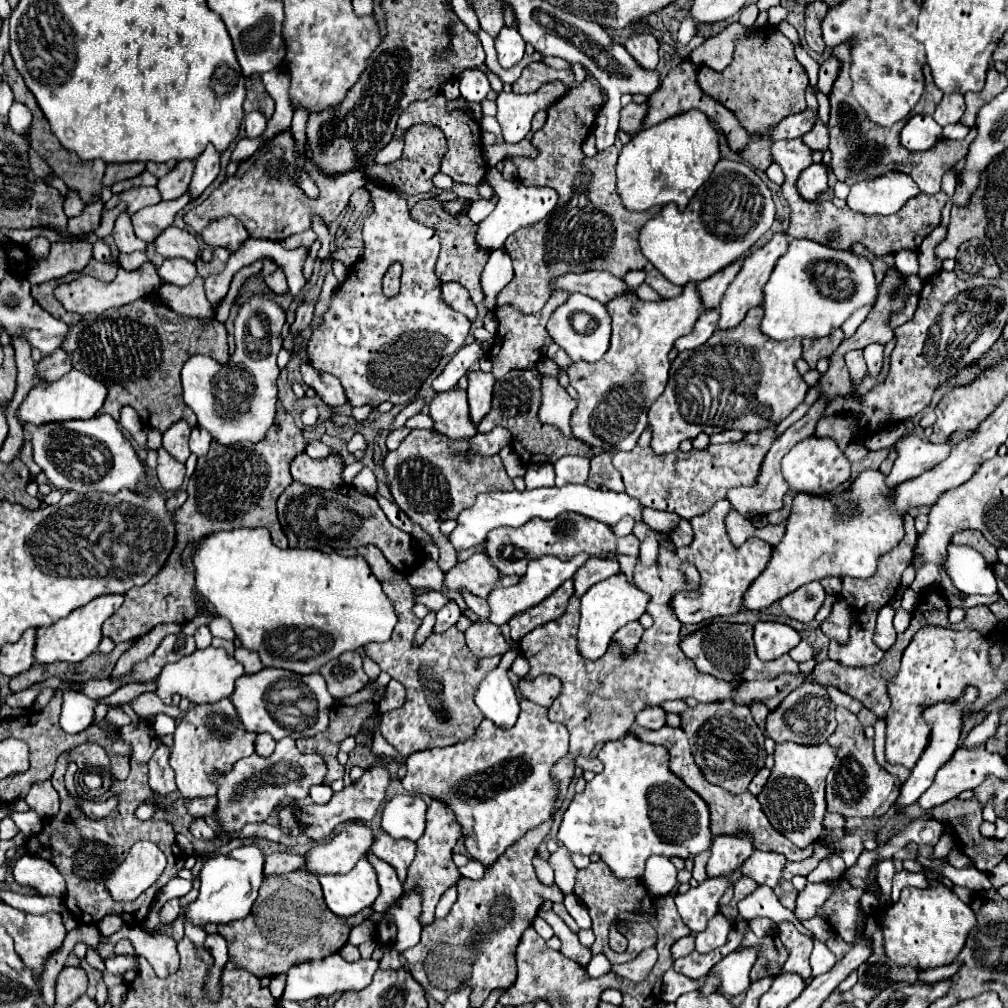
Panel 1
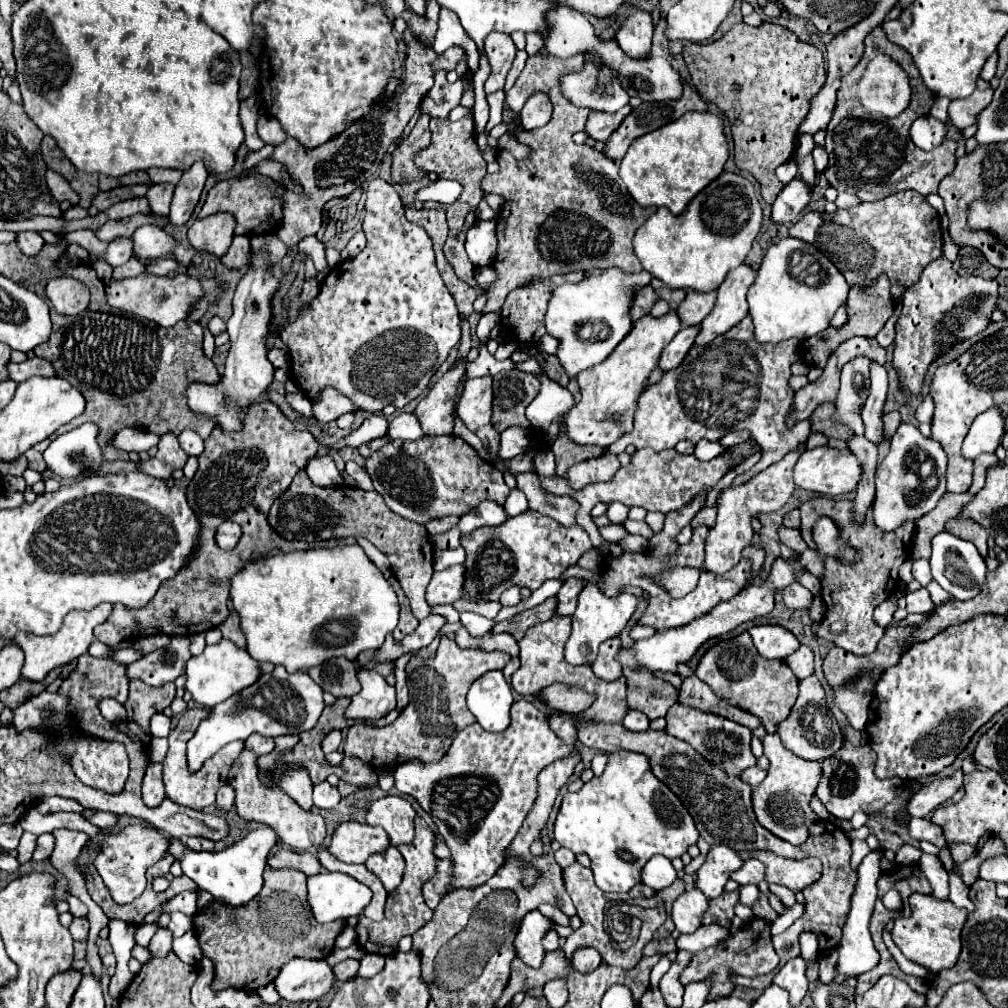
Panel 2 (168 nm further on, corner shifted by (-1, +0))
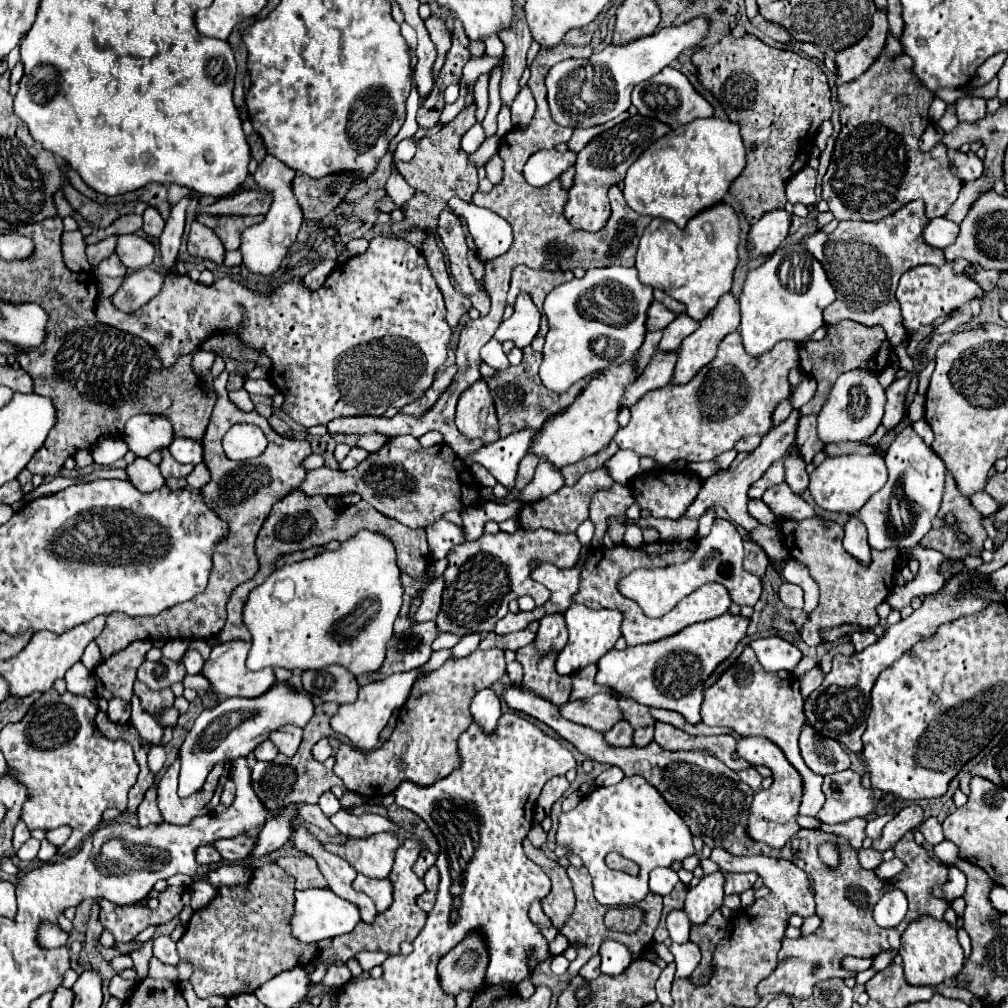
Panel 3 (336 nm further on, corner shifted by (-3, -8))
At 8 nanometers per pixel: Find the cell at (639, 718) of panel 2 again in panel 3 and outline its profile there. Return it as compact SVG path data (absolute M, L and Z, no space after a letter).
M621 720L605 734L605 740L613 746L631 746L633 744L633 726L627 720Z

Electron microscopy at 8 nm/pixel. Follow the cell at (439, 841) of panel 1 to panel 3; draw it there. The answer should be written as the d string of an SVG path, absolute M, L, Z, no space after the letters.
M407 838L407 840L399 846L397 856L395 856L393 870L391 870L391 874L389 874L389 878L391 878L391 882L393 882L393 886L395 886L395 892L393 892L393 898L395 898L395 900L393 900L393 904L389 906L389 910L383 912L383 914L379 914L375 924L369 926L369 924L365 924L365 922L359 922L357 928L355 928L353 932L349 932L347 936L335 938L333 944L331 944L331 948L321 950L321 956L315 960L315 964L307 966L311 972L315 970L317 964L325 962L325 960L331 958L331 956L333 956L335 962L339 962L339 960L345 962L345 960L357 956L357 954L363 952L363 950L369 950L369 952L385 952L385 954L389 954L389 956L391 956L391 954L399 954L399 944L401 944L401 942L413 942L415 936L419 936L419 932L423 930L423 924L425 924L425 920L427 920L427 914L415 904L415 898L425 892L423 880L413 872L413 866L415 866L415 862L417 862L421 850L423 850L423 848L421 848L421 842L419 842L417 838Z

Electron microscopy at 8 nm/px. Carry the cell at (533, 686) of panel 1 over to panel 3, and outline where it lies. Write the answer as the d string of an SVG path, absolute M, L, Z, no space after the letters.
M597 694L593 698L587 698L587 702L571 700L559 706L559 710L567 720L595 728L599 732L607 732L623 718L617 706L617 698L611 694Z

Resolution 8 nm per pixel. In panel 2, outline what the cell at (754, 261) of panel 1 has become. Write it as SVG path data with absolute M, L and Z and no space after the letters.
M739 266L725 278L725 284L717 290L715 308L699 324L699 334L695 346L705 346L719 334L731 330L739 320L747 316L747 290L755 280L755 270L751 266Z

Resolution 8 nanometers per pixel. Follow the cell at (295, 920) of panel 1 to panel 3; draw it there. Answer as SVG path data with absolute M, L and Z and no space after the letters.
M275 862L257 868L247 888L219 888L219 894L213 898L213 902L191 916L185 934L177 942L177 952L181 960L189 960L195 968L191 982L195 986L197 996L231 998L237 994L253 994L255 988L263 986L279 972L297 966L309 966L319 956L319 946L299 944L295 936L291 936L293 914L295 914L295 880L291 880L291 876L283 872L283 868L279 868Z

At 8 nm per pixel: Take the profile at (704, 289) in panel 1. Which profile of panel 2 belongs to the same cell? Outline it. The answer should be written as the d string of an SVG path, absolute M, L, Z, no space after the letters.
M687 292L685 300L675 308L679 320L681 320L681 326L687 328L687 326L697 326L711 310L713 310L713 304L715 304L715 298L717 294L715 292Z

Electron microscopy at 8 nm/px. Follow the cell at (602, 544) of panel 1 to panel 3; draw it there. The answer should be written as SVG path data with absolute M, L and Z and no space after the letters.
M543 528L535 532L519 530L515 534L483 534L479 540L455 546L447 554L449 566L443 574L447 586L443 592L441 612L435 620L437 628L457 636L465 636L469 632L489 632L495 622L507 614L507 602L529 594L537 606L545 604L551 592L531 578L533 570L529 561L539 559L560 569L570 569L578 562L579 552L581 546L575 534L547 532Z

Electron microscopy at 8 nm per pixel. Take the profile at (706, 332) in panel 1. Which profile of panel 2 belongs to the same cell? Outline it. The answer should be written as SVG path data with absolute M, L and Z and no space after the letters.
M697 326L695 328L681 328L675 334L675 338L663 348L661 358L657 362L657 368L661 368L663 372L677 368L683 362L685 354L689 352L689 348L693 346L695 336L697 336Z

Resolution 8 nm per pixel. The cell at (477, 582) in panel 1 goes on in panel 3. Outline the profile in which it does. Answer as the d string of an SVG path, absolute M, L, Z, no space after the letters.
M443 576L431 580L431 584L427 586L425 594L423 594L423 602L415 614L417 622L427 622L427 620L435 620L435 616L439 614L441 608L441 596L443 596L443 588L445 588L445 580Z

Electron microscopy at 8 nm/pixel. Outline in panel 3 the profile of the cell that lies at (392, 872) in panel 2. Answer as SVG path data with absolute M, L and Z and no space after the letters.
M359 874L355 878L355 890L361 890L367 896L371 896L375 900L375 904L377 904L377 912L385 912L391 906L393 888L391 888L391 880L389 878L371 880L371 878Z

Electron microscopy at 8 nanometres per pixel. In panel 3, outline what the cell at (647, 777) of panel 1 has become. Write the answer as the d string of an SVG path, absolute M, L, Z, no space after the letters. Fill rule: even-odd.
M625 776L619 784L597 786L573 810L561 812L557 828L557 844L583 860L593 878L595 898L599 904L633 906L647 896L647 876L657 866L671 866L695 854L693 834L677 812L663 800L663 796L643 780L643 776ZM619 852L621 856L639 864L639 874L629 876L607 868L605 856Z

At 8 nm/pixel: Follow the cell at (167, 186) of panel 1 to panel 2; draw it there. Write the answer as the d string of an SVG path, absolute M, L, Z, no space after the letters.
M151 184L149 192L147 192L147 200L151 206L151 214L155 216L165 216L169 212L171 206L171 198L173 198L173 184Z

